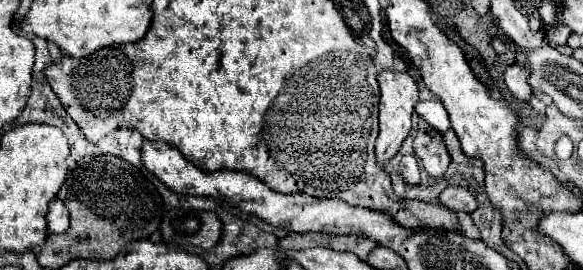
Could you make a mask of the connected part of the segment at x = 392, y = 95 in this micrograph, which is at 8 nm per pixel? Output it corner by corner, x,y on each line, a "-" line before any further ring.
382,70
378,74
378,84
380,84
380,136
376,140
376,158
378,164
384,166
400,150
404,138
412,128
410,116
418,102
418,86
408,72
396,70

